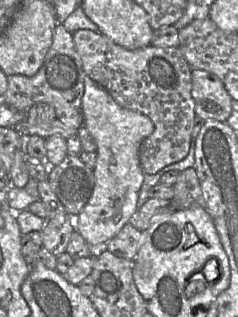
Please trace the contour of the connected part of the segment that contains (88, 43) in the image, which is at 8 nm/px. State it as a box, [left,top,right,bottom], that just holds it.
[72,29,196,175]

